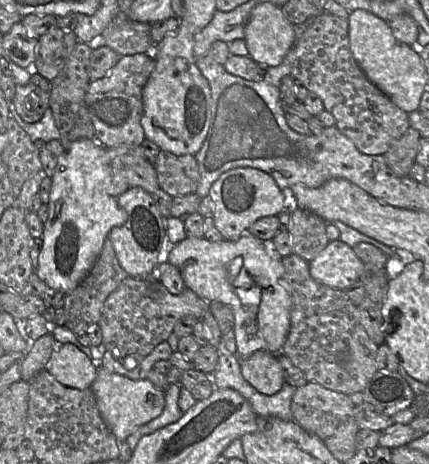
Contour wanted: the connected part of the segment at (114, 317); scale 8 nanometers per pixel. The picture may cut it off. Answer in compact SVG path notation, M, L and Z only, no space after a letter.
M128 276L103 304L98 322L102 332L102 344L115 357L131 353L146 357L158 344L167 341L180 318L191 315L199 320L207 310L210 310L209 302L188 288L179 295L173 295L158 279Z

